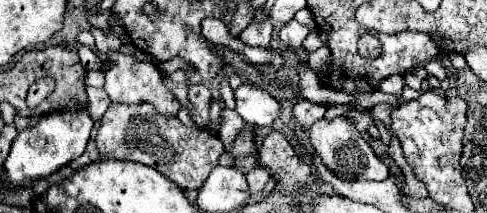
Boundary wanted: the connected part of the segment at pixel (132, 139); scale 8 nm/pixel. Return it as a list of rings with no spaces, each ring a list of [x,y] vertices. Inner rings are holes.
[[[110,104],[102,116],[96,144],[102,158],[146,164],[176,182],[180,188],[196,190],[204,184],[212,168],[218,166],[222,154],[230,154],[232,158],[248,158],[254,152],[254,132],[252,126],[246,124],[236,140],[226,148],[220,136],[210,132],[210,128],[200,128],[196,124],[188,128],[176,116],[162,116],[160,112],[154,112],[150,104]]]

